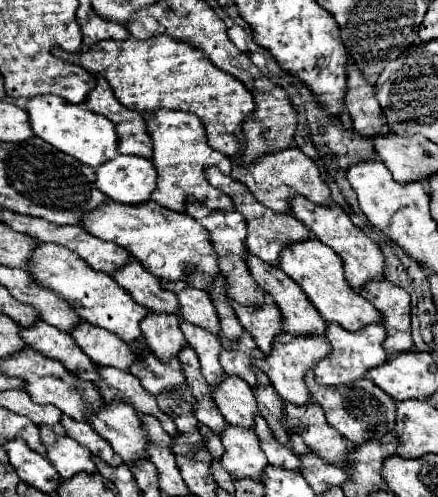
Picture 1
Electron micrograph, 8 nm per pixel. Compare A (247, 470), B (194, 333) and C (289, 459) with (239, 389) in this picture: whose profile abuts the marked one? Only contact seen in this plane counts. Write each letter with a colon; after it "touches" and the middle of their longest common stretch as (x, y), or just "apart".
A: touches (240, 427)
B: touches (220, 382)
C: touches (254, 421)

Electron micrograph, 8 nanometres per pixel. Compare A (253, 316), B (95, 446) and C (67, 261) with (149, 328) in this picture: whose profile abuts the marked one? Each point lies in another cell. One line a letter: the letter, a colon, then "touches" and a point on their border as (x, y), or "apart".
A: apart
B: apart
C: touches (140, 324)

